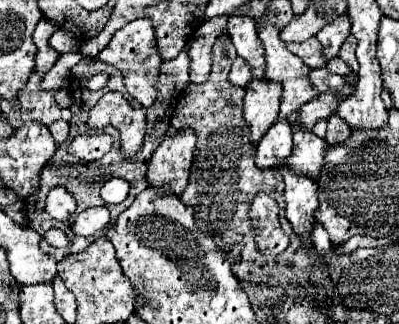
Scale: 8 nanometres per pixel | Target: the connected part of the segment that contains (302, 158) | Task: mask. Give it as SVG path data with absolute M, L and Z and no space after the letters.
M299 111L291 113L289 123L293 129L293 153L289 155L291 169L295 173L305 173L317 179L323 165L327 143L325 139L319 139L313 131L303 129L303 125L299 125Z

